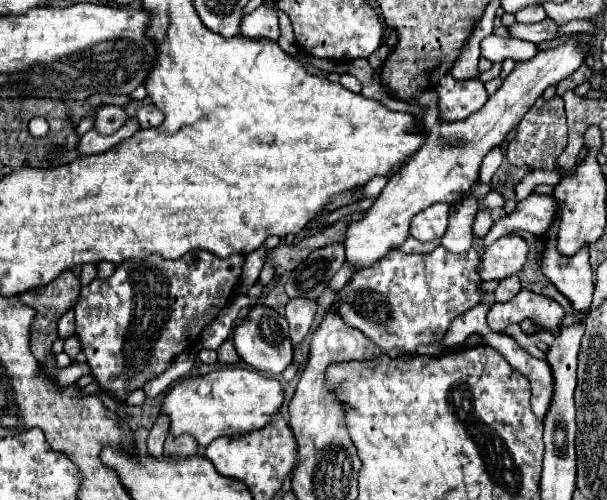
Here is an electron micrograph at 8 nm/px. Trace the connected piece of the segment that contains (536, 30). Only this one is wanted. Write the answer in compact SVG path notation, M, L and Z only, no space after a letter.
M546 18L538 24L518 24L518 22L514 22L512 26L508 26L508 32L510 32L512 38L528 40L528 42L534 42L534 44L552 40L556 30L558 30L558 26L556 26L556 22L550 22L550 18Z

